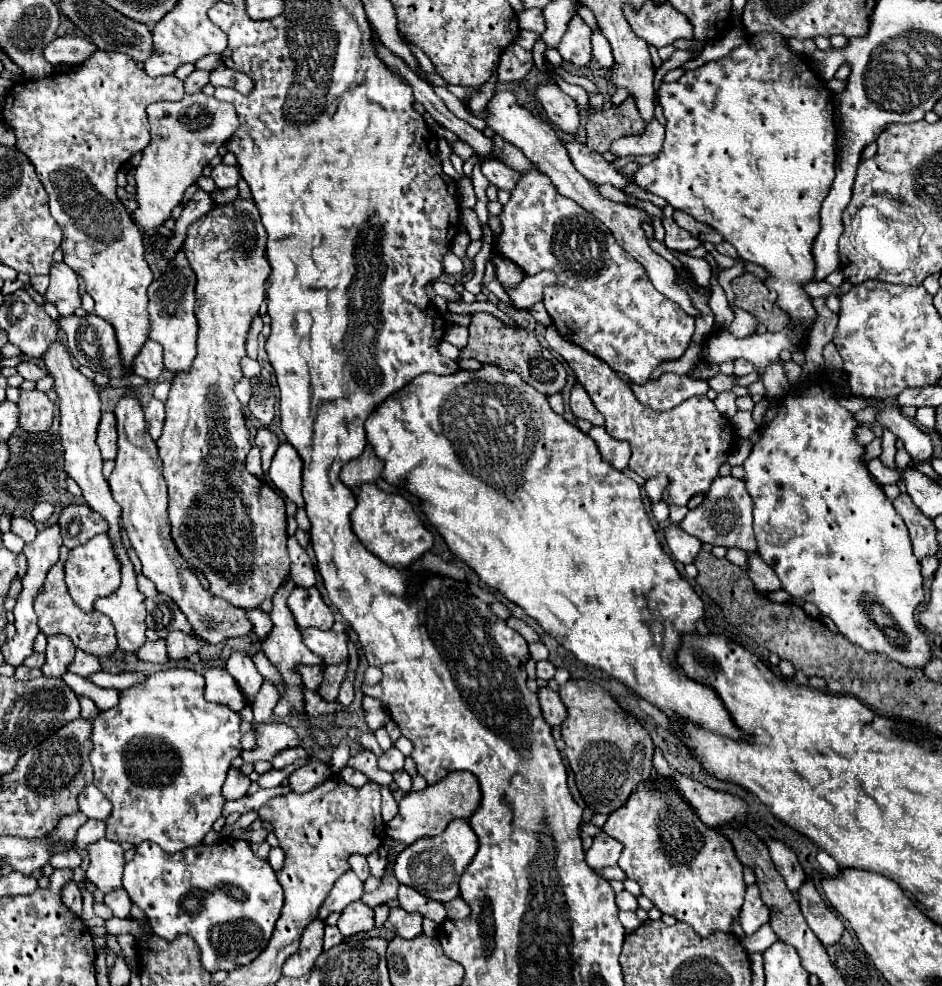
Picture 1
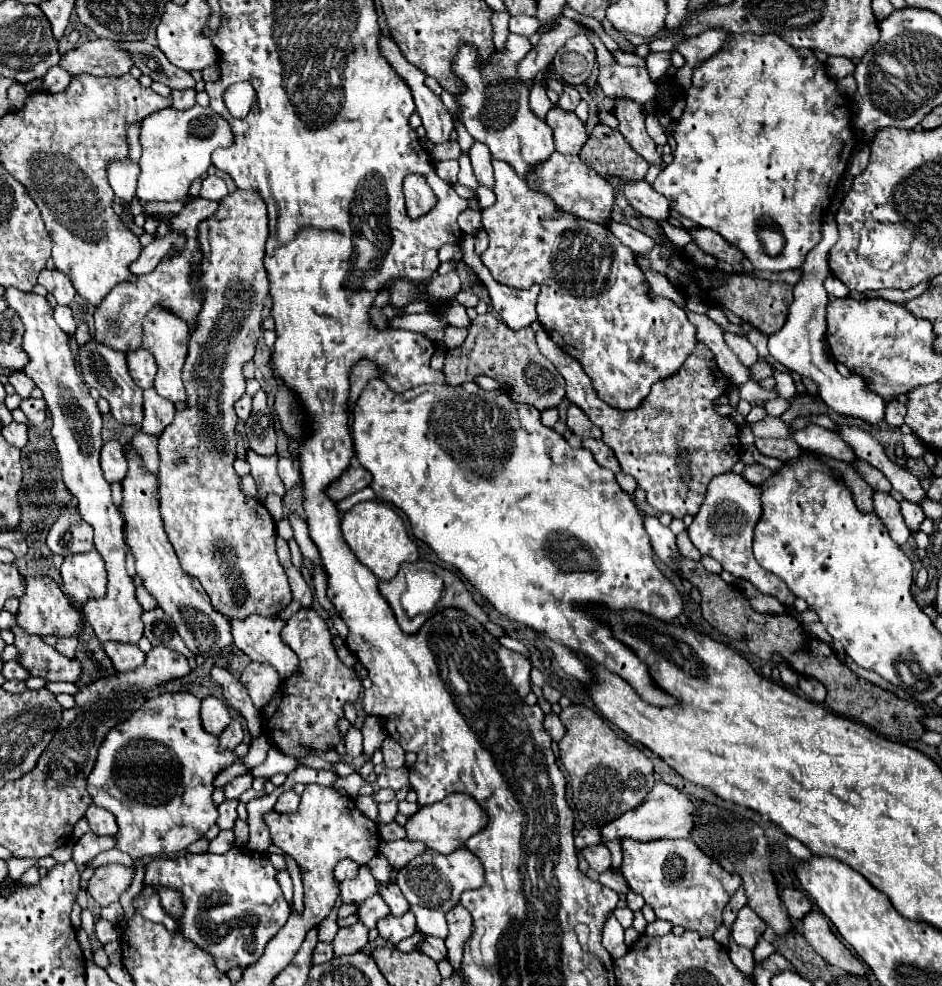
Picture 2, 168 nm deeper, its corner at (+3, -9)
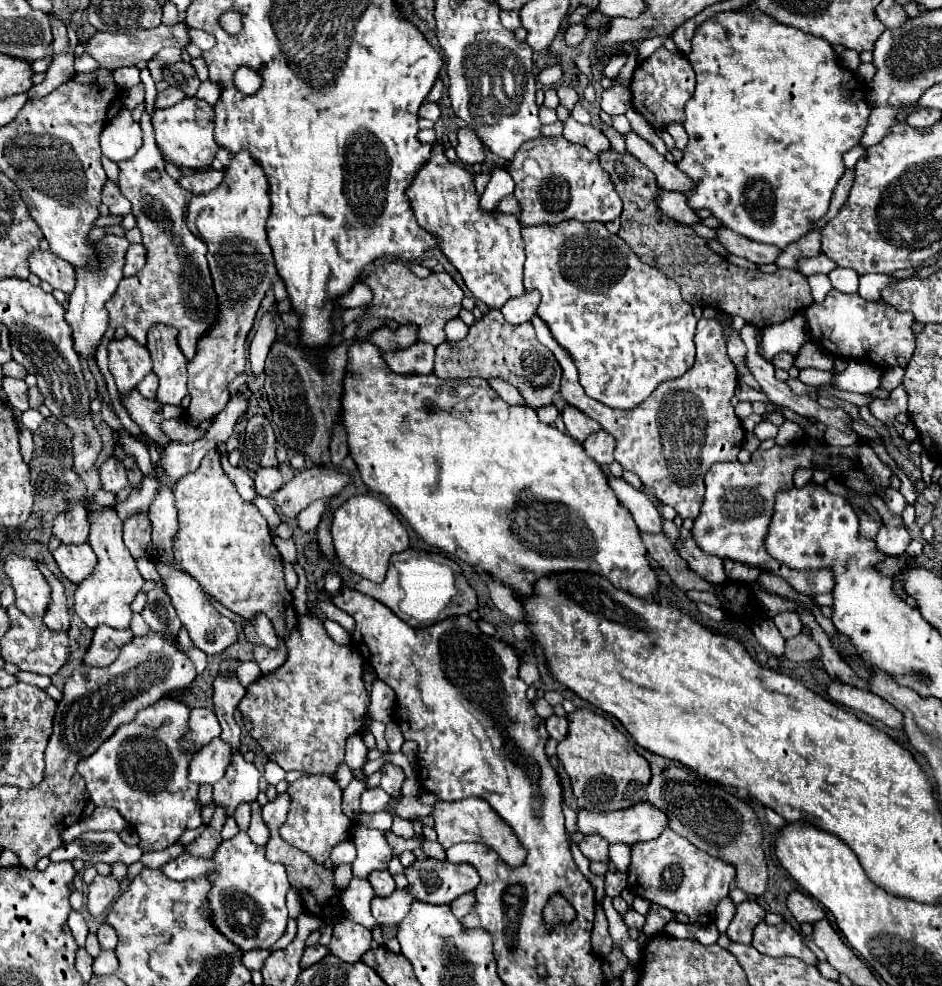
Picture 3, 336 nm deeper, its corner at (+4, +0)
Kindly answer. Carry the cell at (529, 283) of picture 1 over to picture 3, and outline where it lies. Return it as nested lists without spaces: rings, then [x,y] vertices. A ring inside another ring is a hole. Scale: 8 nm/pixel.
[[[526,292],[518,298],[508,300],[502,306],[502,314],[510,324],[518,326],[518,324],[524,324],[524,322],[532,320],[532,316],[536,314],[538,304],[540,304],[540,294],[538,292]]]

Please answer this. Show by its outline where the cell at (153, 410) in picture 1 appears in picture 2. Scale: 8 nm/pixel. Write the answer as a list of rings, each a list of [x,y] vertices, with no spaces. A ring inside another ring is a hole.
[[[155,389],[143,391],[143,423],[141,431],[153,437],[159,437],[159,433],[173,421],[175,405],[169,399],[163,399],[155,393]]]

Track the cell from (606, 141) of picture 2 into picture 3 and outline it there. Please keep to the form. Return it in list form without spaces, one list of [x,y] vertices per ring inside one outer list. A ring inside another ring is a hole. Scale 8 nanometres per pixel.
[[[610,150],[600,154],[600,166],[604,168],[604,172],[608,172],[610,180],[616,186],[616,192],[624,202],[618,236],[632,248],[632,252],[640,260],[676,280],[682,288],[684,300],[688,300],[692,306],[710,306],[728,316],[742,316],[748,324],[762,330],[792,318],[800,308],[808,308],[808,304],[812,304],[808,280],[798,270],[782,268],[776,274],[744,270],[724,256],[712,252],[708,248],[708,240],[698,236],[690,226],[680,226],[672,218],[664,216],[656,202],[656,178],[634,156]]]

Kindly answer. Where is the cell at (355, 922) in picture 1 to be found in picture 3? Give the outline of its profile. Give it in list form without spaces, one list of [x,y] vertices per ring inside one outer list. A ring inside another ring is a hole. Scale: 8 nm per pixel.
[[[344,918],[334,924],[334,936],[330,942],[330,954],[352,964],[362,958],[364,952],[372,948],[372,932],[364,926]]]

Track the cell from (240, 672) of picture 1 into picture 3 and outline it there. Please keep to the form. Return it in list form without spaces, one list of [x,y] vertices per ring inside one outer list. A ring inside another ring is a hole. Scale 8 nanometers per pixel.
[[[216,738],[212,740],[212,744],[204,746],[200,752],[192,756],[188,766],[188,778],[198,786],[202,784],[214,786],[224,776],[230,758],[232,758],[230,746],[220,738]]]

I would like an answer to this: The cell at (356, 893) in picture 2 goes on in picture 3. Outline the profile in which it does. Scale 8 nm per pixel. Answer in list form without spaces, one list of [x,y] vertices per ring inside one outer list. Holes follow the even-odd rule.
[[[356,826],[352,836],[358,856],[352,862],[354,876],[368,878],[372,870],[388,870],[388,862],[392,860],[392,846],[386,842],[382,830],[370,830],[366,826]]]

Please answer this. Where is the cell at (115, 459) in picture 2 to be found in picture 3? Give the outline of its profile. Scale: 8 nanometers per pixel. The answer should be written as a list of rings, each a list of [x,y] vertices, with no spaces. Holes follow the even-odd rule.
[[[108,458],[100,468],[100,482],[102,482],[102,490],[118,494],[122,488],[128,486],[124,466],[120,466],[118,460]]]

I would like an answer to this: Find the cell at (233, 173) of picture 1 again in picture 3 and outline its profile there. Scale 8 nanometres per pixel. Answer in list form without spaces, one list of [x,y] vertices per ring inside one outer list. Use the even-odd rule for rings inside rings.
[[[210,168],[210,170],[190,174],[190,176],[182,176],[178,180],[178,184],[184,186],[192,194],[206,194],[206,192],[214,190],[222,182],[222,176],[224,176],[222,170],[212,170]]]

